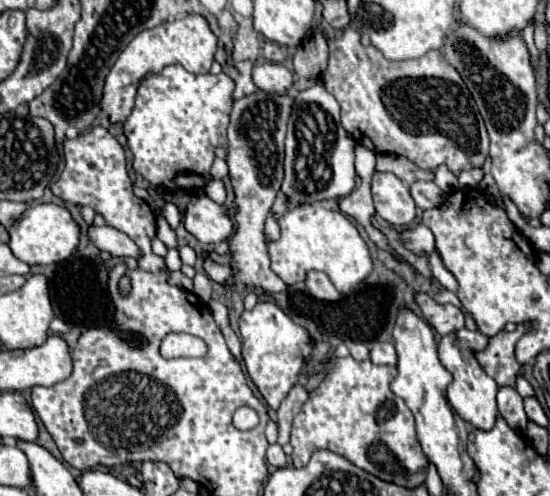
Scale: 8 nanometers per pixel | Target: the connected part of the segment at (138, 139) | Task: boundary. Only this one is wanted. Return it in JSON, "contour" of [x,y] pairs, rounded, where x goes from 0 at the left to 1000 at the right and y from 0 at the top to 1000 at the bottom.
{"contour":[[[325,129],[304,133],[289,149],[267,153],[249,177],[249,202],[235,238],[224,246],[224,270],[231,274],[235,302],[242,306],[245,351],[304,387],[318,387],[325,379],[362,387],[373,383],[373,375],[387,363],[384,331],[391,323],[391,302],[413,298],[413,254],[424,214],[424,181],[427,165],[409,145],[347,149]]]}

